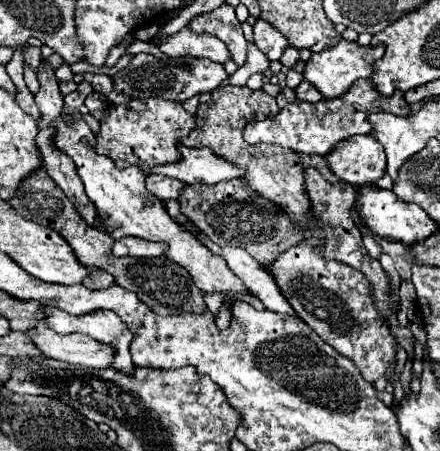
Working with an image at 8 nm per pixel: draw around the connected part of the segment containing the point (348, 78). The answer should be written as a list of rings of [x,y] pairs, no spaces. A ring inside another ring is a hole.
[[[340,40],[336,46],[320,52],[320,54],[314,54],[306,62],[304,80],[314,84],[324,98],[338,98],[344,92],[348,92],[352,82],[356,82],[358,78],[370,78],[372,72],[374,72],[374,62],[380,60],[382,56],[384,56],[384,44],[378,44],[378,46],[358,46],[356,42]]]

